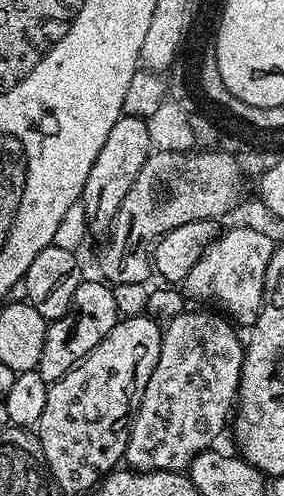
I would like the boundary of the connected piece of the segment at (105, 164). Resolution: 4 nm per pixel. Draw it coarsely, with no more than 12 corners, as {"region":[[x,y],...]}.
{"region":[[124,114],[80,193],[89,235],[111,231],[153,150],[145,119]]}

